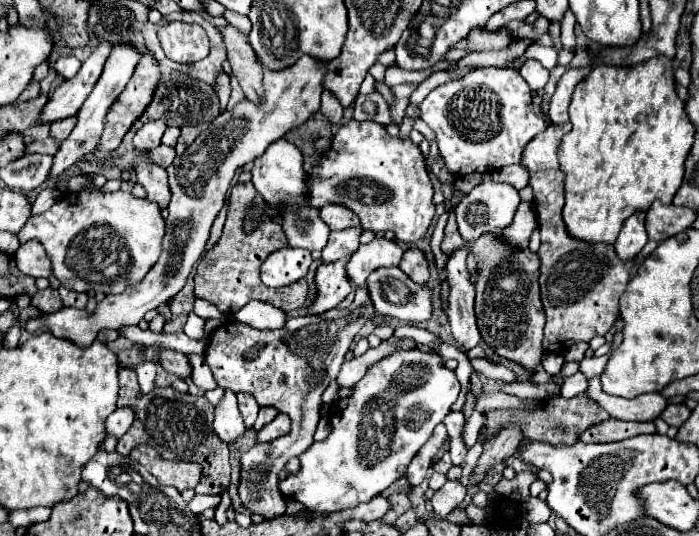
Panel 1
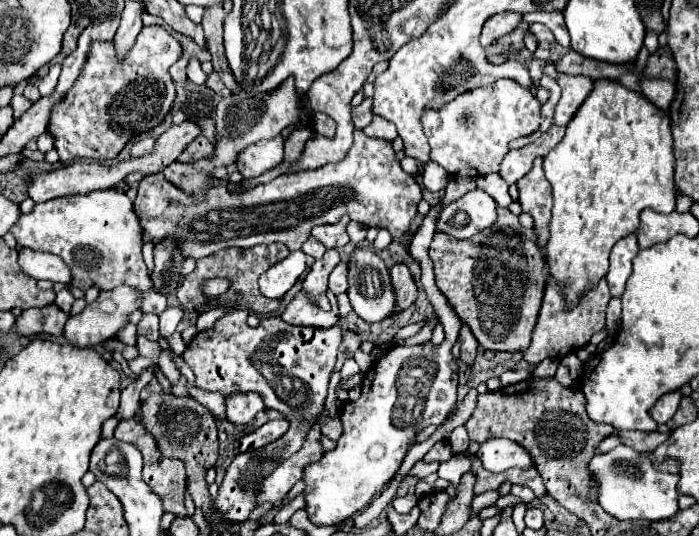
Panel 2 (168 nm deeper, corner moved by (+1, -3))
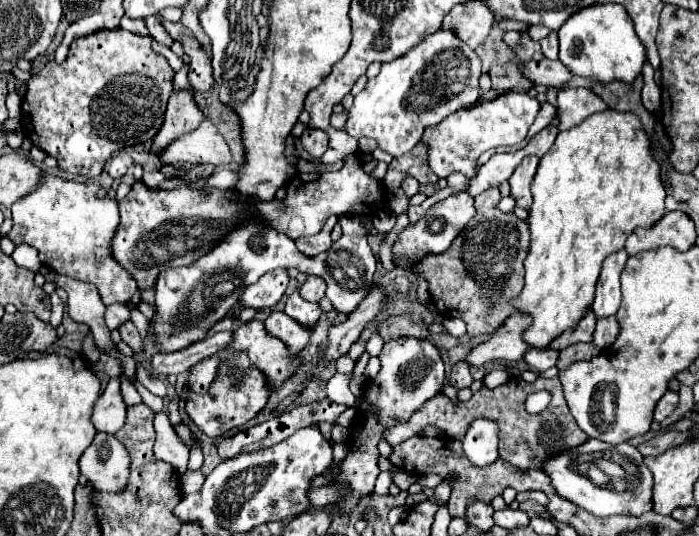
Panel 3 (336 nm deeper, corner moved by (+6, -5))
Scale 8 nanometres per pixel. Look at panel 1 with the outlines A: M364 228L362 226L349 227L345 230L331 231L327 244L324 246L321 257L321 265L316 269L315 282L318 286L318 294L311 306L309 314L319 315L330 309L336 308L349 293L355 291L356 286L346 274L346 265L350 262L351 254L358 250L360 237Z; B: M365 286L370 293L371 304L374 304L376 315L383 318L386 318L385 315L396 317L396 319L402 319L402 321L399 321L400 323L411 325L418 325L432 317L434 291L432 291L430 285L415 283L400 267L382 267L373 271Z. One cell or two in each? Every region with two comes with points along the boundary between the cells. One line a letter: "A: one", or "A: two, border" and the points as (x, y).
A: two, border (350, 256), (347, 255), (336, 261), (322, 262)
B: one

